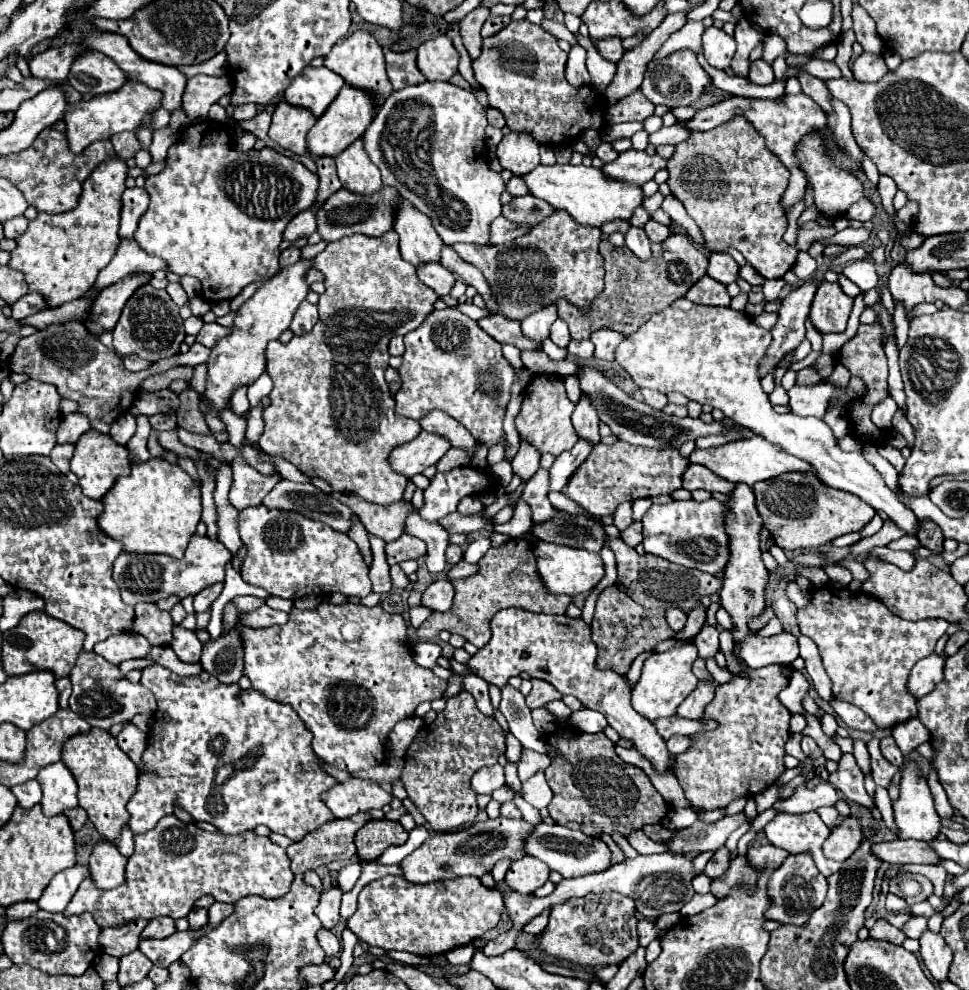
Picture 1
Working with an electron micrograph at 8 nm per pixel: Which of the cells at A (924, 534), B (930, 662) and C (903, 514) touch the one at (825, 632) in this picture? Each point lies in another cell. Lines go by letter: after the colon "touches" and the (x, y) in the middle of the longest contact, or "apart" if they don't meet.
A: apart
B: touches (909, 675)
C: apart

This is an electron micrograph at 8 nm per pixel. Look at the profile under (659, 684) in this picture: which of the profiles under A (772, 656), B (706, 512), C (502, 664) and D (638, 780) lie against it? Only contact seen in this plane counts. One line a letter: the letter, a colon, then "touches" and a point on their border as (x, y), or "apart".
A: apart
B: apart
C: touches (637, 710)
D: apart

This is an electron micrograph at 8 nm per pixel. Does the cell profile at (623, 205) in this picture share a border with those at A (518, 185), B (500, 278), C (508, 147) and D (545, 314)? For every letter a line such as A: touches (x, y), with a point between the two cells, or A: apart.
A: touches (526, 184)
B: touches (575, 221)
C: touches (530, 170)
D: apart

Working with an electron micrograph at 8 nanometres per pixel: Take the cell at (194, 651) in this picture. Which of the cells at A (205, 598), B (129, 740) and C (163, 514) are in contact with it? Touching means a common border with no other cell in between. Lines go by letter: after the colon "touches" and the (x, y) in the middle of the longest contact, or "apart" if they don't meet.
A: apart
B: apart
C: apart

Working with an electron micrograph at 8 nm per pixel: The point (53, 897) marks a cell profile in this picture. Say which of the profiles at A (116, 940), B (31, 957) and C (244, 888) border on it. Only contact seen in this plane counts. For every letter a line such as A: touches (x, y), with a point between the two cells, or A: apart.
A: apart
B: touches (50, 912)
C: touches (74, 892)

